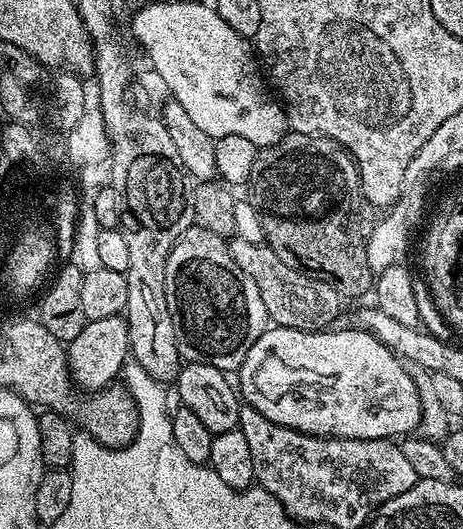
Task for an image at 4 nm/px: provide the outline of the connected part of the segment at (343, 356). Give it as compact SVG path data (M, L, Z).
M268 327L257 343L249 347L249 355L245 355L237 371L237 389L242 400L261 411L265 419L314 437L403 439L414 434L423 417L423 401L419 398L420 386L407 374L408 366L373 334L358 327L338 329L308 331Z

